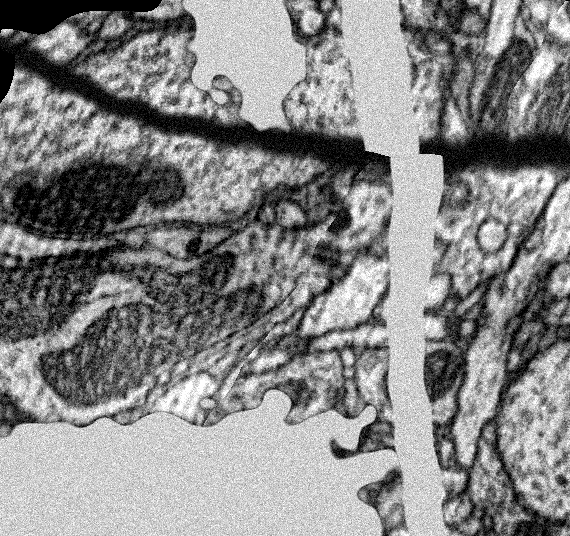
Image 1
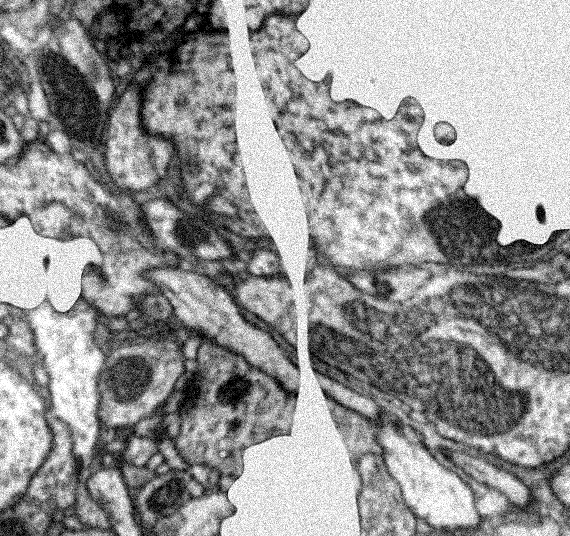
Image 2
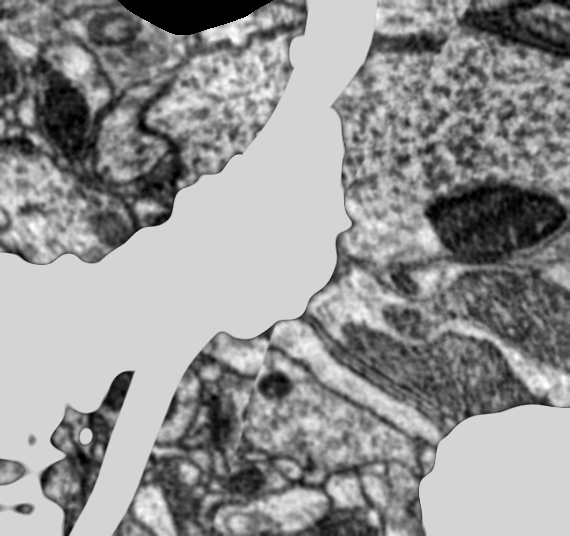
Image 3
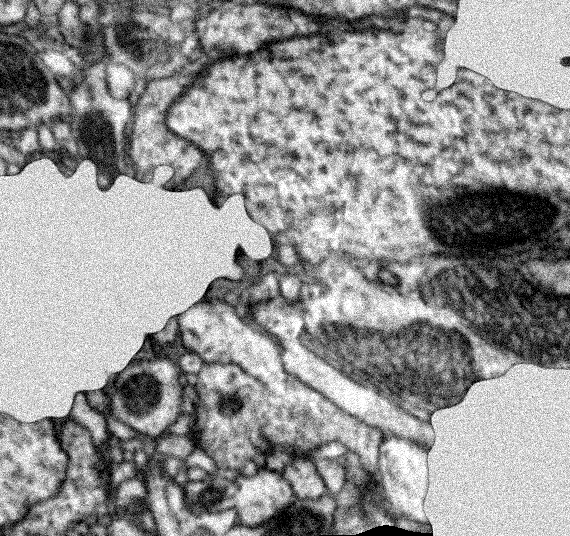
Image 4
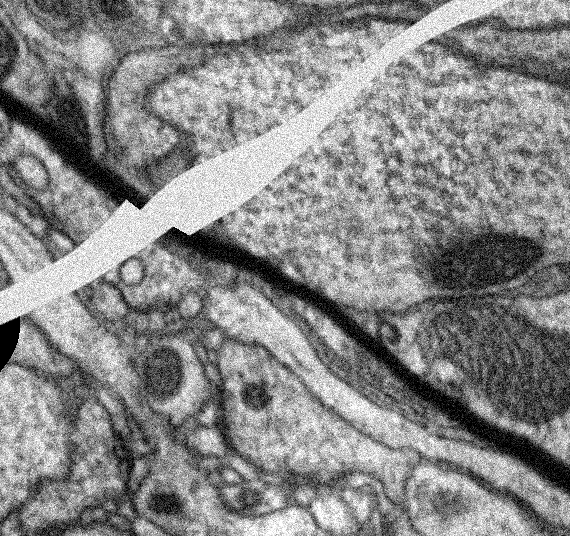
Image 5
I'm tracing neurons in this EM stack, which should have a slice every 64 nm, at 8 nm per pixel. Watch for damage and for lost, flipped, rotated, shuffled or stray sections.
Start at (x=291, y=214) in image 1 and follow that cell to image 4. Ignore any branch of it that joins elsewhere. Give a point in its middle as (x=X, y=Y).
(x=267, y=289)

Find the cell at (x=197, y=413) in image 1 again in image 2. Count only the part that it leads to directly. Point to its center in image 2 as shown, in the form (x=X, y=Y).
(x=441, y=498)

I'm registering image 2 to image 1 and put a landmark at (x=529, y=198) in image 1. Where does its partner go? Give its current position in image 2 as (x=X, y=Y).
(x=44, y=230)

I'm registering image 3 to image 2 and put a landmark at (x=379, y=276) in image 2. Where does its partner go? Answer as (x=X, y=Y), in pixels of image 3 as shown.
(x=395, y=271)

